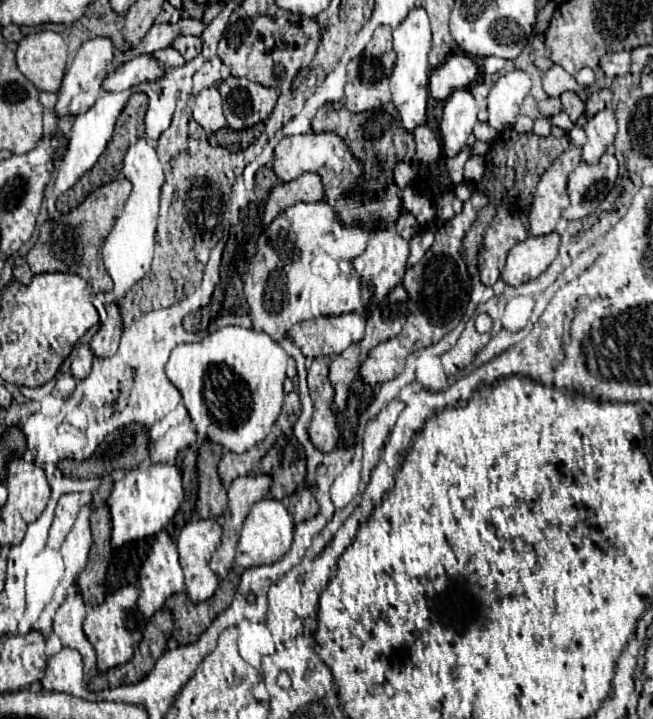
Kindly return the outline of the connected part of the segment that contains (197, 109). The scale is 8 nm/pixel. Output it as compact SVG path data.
M207 87L207 89L203 89L203 91L197 95L195 103L193 103L193 119L195 119L209 135L227 125L221 103L223 103L223 99L221 99L217 87Z

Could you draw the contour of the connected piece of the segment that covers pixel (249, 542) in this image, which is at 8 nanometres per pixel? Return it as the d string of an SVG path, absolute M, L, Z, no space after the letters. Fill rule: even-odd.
M261 499L251 507L251 513L245 519L245 525L241 529L239 547L235 555L235 563L243 569L269 565L279 561L293 543L293 517L289 515L287 507L279 499Z

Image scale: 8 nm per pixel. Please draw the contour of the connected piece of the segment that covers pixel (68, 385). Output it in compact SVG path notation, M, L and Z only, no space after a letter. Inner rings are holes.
M59 373L59 375L57 375L57 385L55 385L55 389L59 391L59 395L61 395L63 399L67 399L67 397L73 393L73 389L75 389L75 379L73 379L73 375L71 375L71 373Z

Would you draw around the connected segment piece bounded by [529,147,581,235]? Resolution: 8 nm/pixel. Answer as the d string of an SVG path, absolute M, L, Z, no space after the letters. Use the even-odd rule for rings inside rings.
M569 147L553 165L541 175L529 213L529 233L547 235L555 231L561 219L561 209L569 207L567 177L581 163L581 149Z

